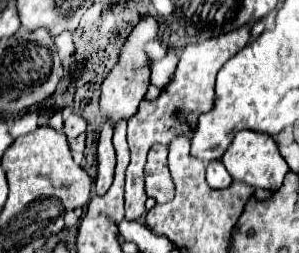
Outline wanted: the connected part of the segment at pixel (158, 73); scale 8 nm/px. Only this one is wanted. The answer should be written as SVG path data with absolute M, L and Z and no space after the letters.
M169 50L163 60L157 60L157 62L151 64L151 82L157 88L165 86L169 82L169 78L171 78L175 66L177 66L177 54L173 50Z

